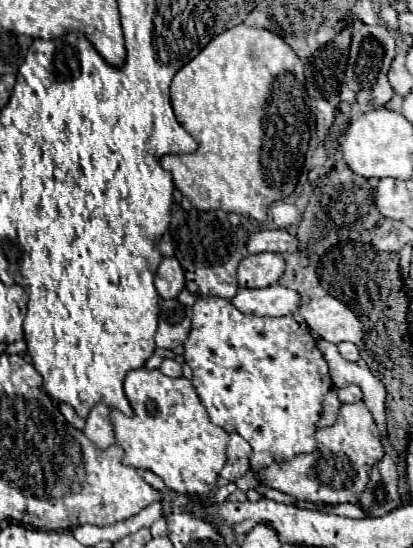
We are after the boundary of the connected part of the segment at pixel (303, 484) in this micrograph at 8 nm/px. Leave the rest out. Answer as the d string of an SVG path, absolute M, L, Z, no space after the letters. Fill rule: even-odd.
M363 401L343 403L335 423L331 427L315 431L315 441L317 449L313 453L301 453L289 461L273 461L269 467L255 471L255 479L299 501L329 505L357 503L369 481L371 467L385 455L381 445L381 433L367 405Z

